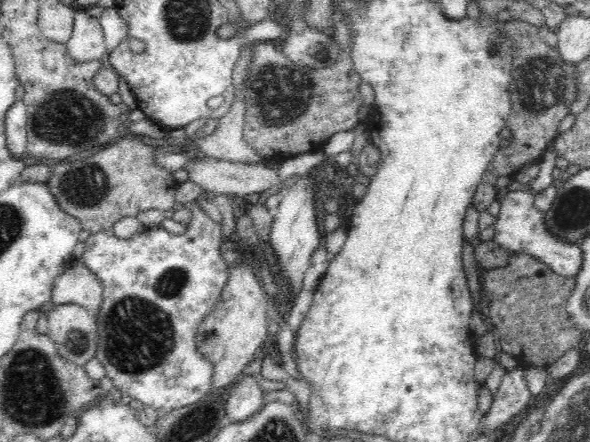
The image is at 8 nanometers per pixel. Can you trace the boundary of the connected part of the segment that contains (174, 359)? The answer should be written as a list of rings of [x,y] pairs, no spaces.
[[[193,207],[193,219],[190,219],[191,227],[186,229],[185,235],[171,235],[163,227],[149,227],[143,233],[135,235],[129,241],[117,239],[113,230],[105,230],[91,234],[84,242],[86,243],[85,252],[81,262],[99,277],[103,287],[103,298],[100,303],[100,313],[97,316],[98,348],[96,349],[97,359],[104,365],[106,375],[112,379],[114,390],[119,390],[121,394],[131,397],[132,400],[141,402],[148,409],[153,408],[161,412],[173,412],[181,407],[189,406],[206,399],[208,394],[213,392],[211,387],[212,365],[207,358],[200,357],[196,353],[195,337],[199,325],[203,319],[214,310],[214,305],[218,303],[227,283],[230,282],[231,268],[223,261],[219,253],[219,243],[222,242],[221,223],[213,221],[201,207]]]

